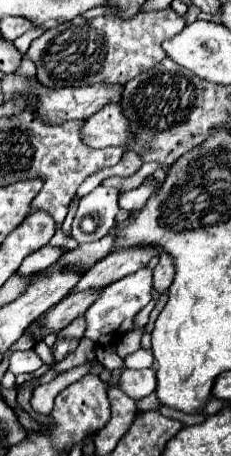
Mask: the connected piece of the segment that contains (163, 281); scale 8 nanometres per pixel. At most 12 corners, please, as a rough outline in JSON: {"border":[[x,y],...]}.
{"border":[[160,253],[154,289],[166,291],[174,281],[174,259]]}

